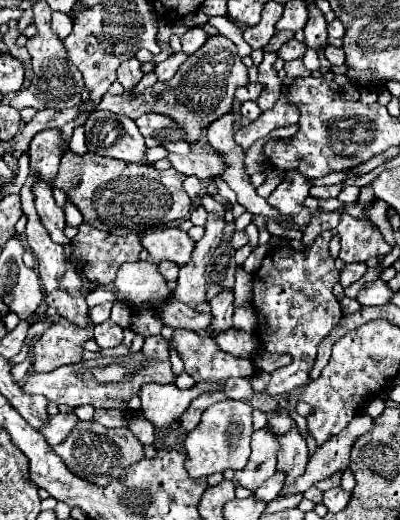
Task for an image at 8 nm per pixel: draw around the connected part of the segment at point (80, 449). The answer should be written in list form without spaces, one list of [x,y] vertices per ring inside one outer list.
[[[81,421],[65,441],[55,445],[55,453],[63,459],[71,473],[99,487],[107,487],[111,479],[123,477],[129,465],[139,463],[145,457],[143,443],[129,429],[107,429],[97,421]]]

